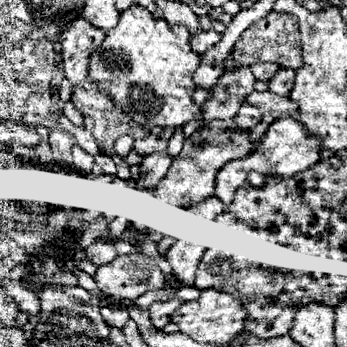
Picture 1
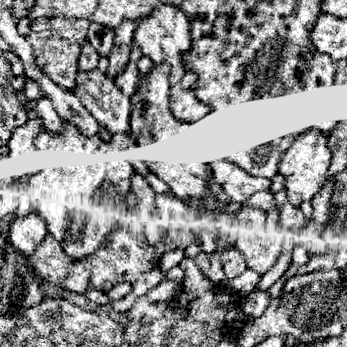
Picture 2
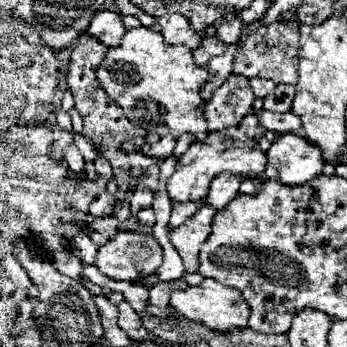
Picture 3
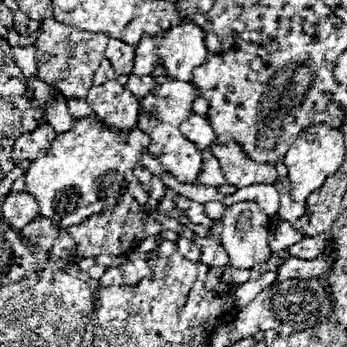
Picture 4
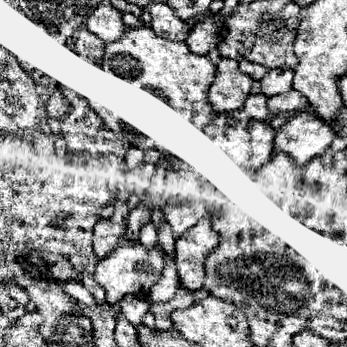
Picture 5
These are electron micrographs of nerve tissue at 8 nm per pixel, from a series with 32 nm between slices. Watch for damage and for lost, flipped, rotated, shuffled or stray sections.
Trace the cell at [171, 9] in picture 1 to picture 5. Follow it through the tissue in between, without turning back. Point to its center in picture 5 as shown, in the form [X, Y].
[167, 27]

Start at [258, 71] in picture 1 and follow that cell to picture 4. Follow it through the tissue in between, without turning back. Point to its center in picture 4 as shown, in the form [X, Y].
[106, 71]

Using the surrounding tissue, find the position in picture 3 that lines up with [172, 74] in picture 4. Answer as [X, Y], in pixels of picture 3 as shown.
[271, 153]

